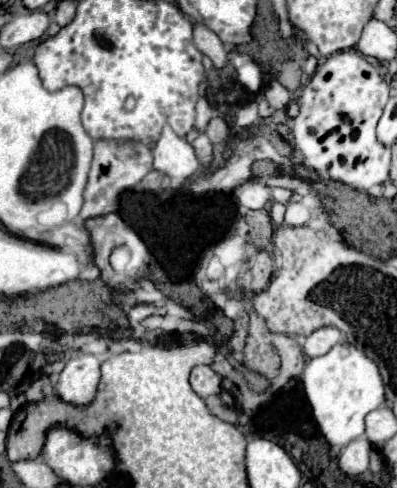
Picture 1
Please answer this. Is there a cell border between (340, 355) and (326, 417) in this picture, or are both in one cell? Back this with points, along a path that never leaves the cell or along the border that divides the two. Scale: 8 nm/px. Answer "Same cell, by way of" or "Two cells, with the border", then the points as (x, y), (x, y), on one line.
Same cell, by way of (331, 385)

